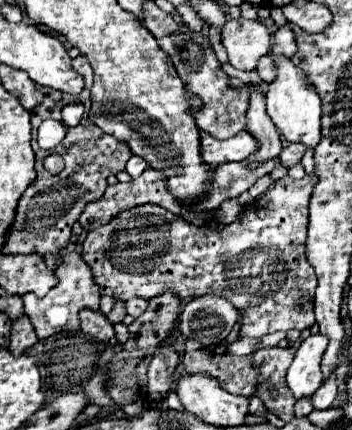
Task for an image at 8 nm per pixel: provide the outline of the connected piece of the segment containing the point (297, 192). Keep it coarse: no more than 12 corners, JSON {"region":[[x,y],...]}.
{"region":[[289,176],[225,228],[141,204],[88,232],[101,294],[223,296],[241,336],[313,326]]}

